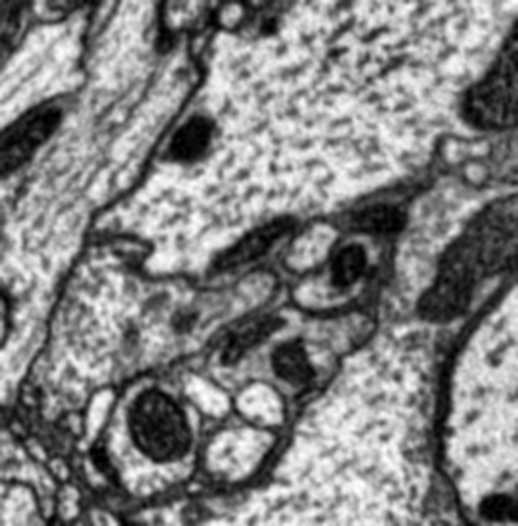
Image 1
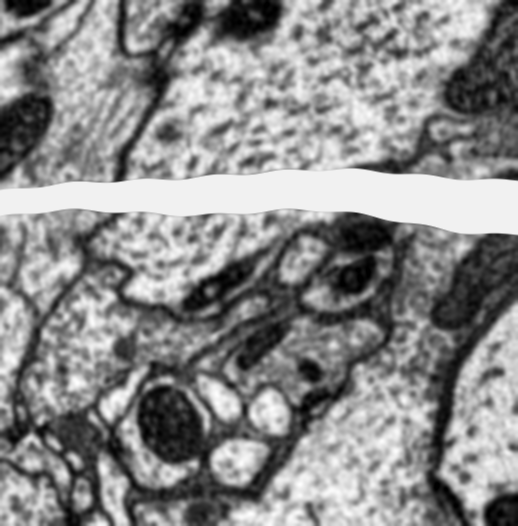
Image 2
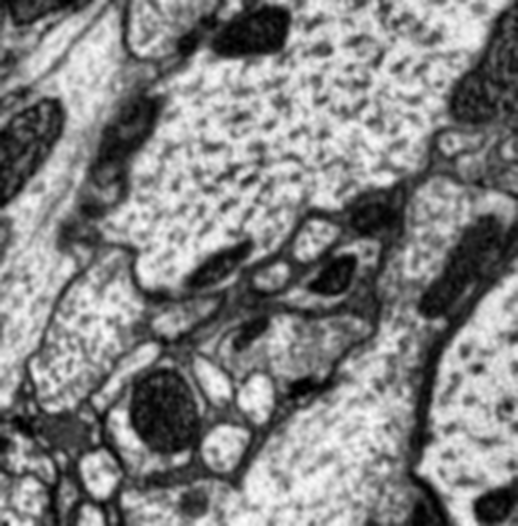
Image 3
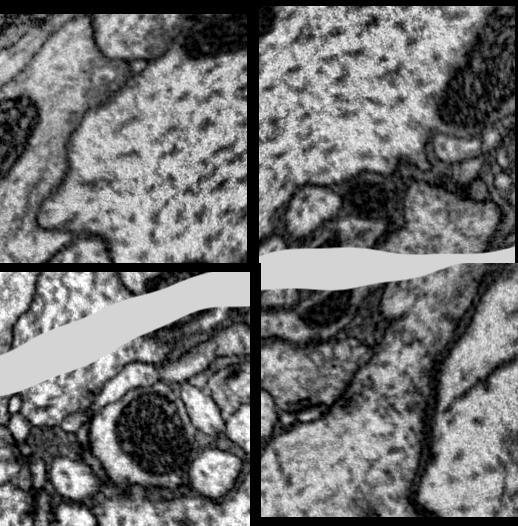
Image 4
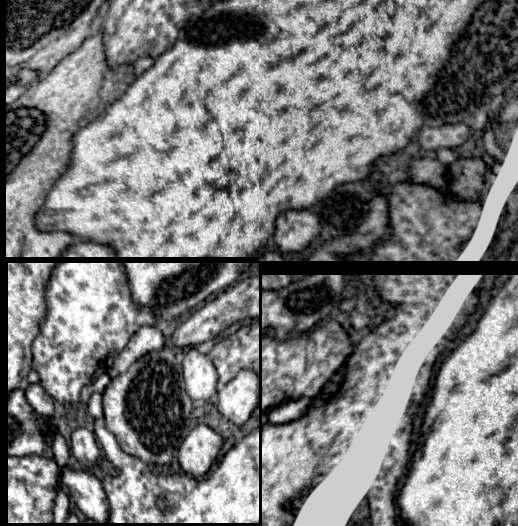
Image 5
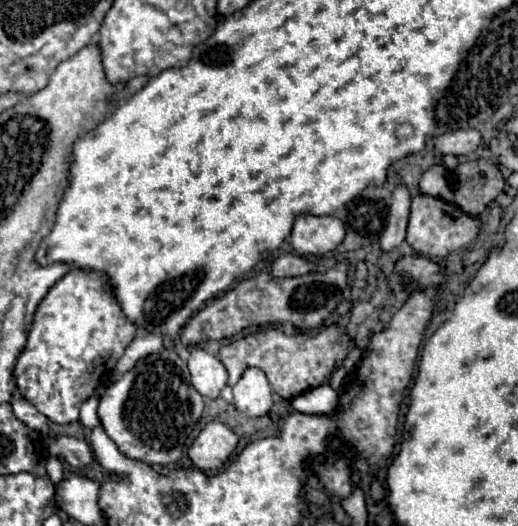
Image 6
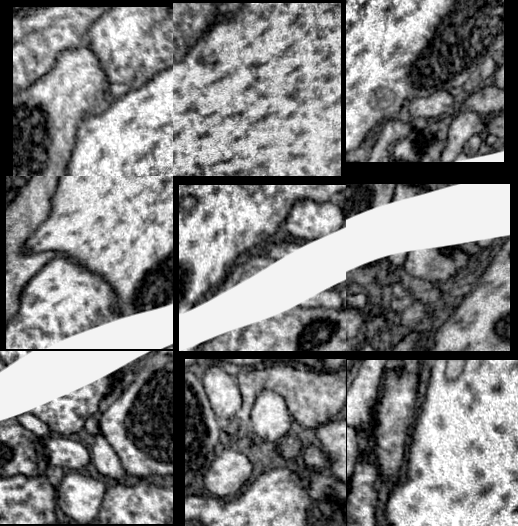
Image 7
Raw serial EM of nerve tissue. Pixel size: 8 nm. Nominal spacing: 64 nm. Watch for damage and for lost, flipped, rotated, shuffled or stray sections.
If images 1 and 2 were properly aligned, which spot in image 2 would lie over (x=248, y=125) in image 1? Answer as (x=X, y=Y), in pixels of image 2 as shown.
(x=232, y=115)

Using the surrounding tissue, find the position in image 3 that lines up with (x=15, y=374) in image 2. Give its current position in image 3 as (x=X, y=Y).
(x=27, y=360)

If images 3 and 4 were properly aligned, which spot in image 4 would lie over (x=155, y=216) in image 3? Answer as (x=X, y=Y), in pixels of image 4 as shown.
(x=139, y=210)

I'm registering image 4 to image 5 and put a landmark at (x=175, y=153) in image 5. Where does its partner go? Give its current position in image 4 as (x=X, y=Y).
(x=157, y=159)

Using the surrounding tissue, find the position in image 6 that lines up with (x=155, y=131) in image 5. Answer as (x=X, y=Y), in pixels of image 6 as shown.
(x=157, y=143)

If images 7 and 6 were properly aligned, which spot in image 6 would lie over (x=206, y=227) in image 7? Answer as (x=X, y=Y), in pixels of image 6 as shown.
(x=211, y=246)

